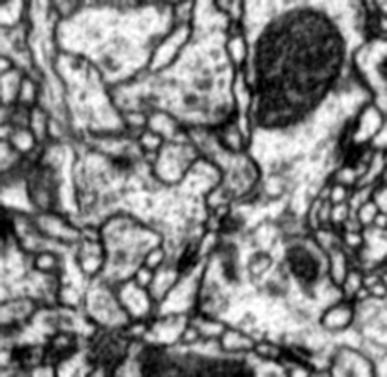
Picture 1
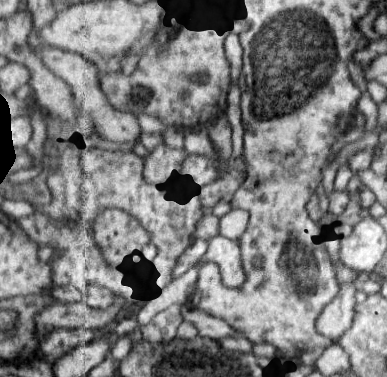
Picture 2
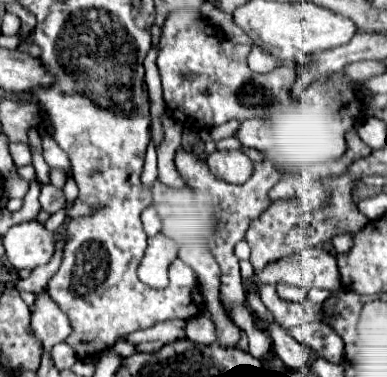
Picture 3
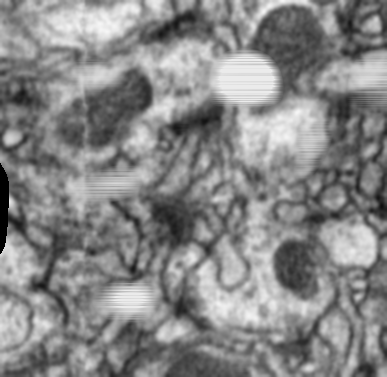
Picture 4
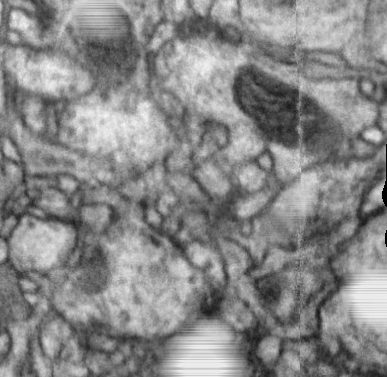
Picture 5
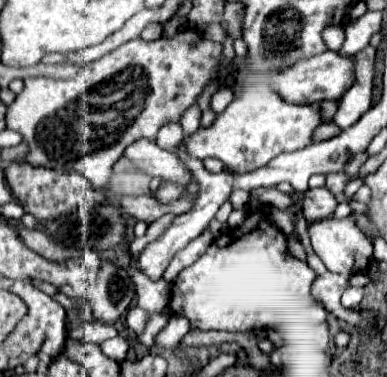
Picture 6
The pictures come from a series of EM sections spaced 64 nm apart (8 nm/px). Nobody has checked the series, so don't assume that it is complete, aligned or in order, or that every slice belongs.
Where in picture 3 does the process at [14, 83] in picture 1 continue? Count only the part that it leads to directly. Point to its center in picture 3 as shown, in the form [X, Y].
[362, 70]

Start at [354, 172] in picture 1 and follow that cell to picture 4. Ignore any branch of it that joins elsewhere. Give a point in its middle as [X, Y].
[369, 149]

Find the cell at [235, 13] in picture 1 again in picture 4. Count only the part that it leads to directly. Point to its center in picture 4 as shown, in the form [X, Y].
[214, 8]

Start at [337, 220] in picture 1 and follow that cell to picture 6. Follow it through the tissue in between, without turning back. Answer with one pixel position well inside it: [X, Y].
[318, 204]

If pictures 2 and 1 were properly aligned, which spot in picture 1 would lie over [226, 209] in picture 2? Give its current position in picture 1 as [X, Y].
[228, 210]

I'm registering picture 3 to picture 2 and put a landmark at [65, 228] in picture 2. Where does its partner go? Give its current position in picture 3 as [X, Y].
[321, 228]

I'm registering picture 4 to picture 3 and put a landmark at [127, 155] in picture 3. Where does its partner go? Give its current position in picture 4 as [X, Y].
[259, 155]

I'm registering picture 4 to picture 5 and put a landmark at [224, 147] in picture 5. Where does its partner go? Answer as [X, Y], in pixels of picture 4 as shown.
[163, 150]

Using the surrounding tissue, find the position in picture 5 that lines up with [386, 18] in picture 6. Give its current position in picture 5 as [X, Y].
[3, 14]

